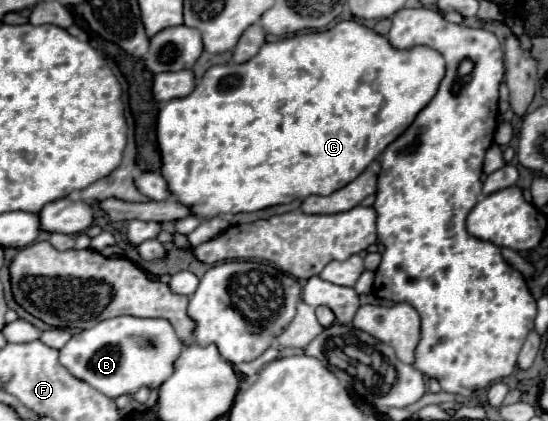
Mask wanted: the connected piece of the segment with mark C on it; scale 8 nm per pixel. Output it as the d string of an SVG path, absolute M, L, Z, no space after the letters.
M343 20L325 32L309 32L277 42L265 42L259 54L245 64L227 62L221 66L211 66L189 96L169 100L161 108L157 116L157 144L161 152L161 174L167 180L167 190L183 206L187 206L191 214L203 220L209 220L217 214L255 212L275 204L289 204L297 198L307 198L311 194L327 196L327 192L335 192L335 188L343 188L343 184L355 180L355 176L359 176L359 172L363 172L367 164L379 158L379 154L413 122L417 112L429 104L429 100L435 96L439 88L443 74L445 74L445 60L439 52L427 46L415 46L411 50L395 50L385 36L379 36L377 32L355 20Z

